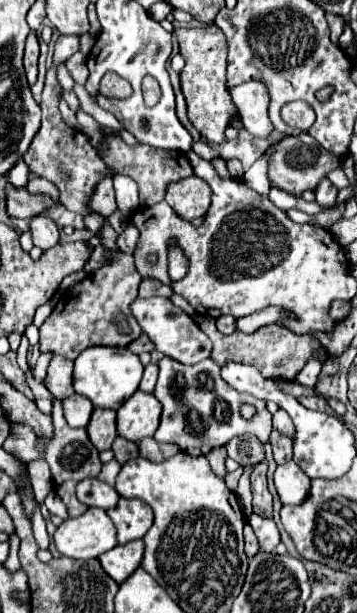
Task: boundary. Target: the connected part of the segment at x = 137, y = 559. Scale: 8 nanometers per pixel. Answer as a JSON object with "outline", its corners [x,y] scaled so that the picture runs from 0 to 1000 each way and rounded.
{"outline":[[[375,881],[370,887],[319,891],[314,897],[291,900],[275,914],[280,914],[291,933],[314,946],[342,953],[392,923],[398,904],[403,904],[403,884],[398,881]]]}

